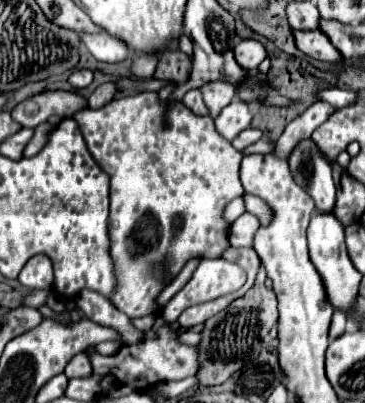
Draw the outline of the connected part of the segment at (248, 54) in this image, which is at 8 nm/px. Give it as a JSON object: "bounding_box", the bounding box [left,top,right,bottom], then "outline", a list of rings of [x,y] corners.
{"bounding_box":[235,39,267,69],"outline":[[[245,39],[235,47],[235,59],[243,69],[255,69],[267,57],[265,47],[255,39]]]}

